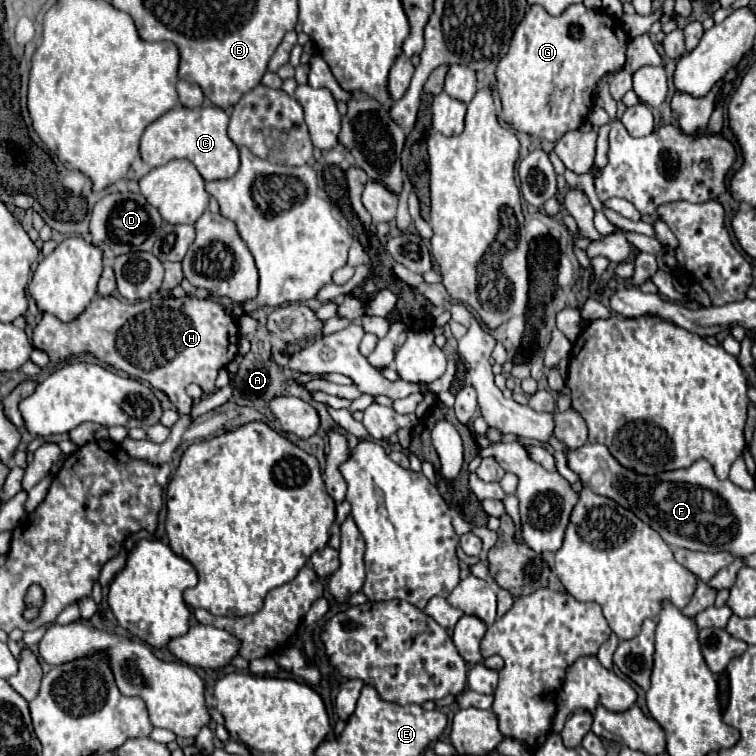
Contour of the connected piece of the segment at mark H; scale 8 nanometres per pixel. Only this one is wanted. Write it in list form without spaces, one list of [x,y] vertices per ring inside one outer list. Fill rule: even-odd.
[[[99,297],[73,323],[61,323],[45,313],[33,329],[33,345],[49,355],[51,363],[83,353],[95,355],[99,361],[127,375],[147,381],[163,391],[179,415],[189,413],[193,399],[185,393],[189,383],[197,383],[205,395],[215,391],[219,369],[227,367],[237,355],[239,327],[225,311],[221,301],[197,297],[161,297],[139,303],[123,303],[117,297]]]

